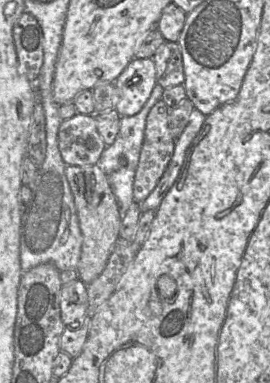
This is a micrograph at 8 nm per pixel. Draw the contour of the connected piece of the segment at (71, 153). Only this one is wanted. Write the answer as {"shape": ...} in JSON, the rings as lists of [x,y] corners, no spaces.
{"shape":[[[79,113],[62,121],[58,131],[58,146],[68,166],[95,165],[106,148],[97,130],[96,117]]]}

